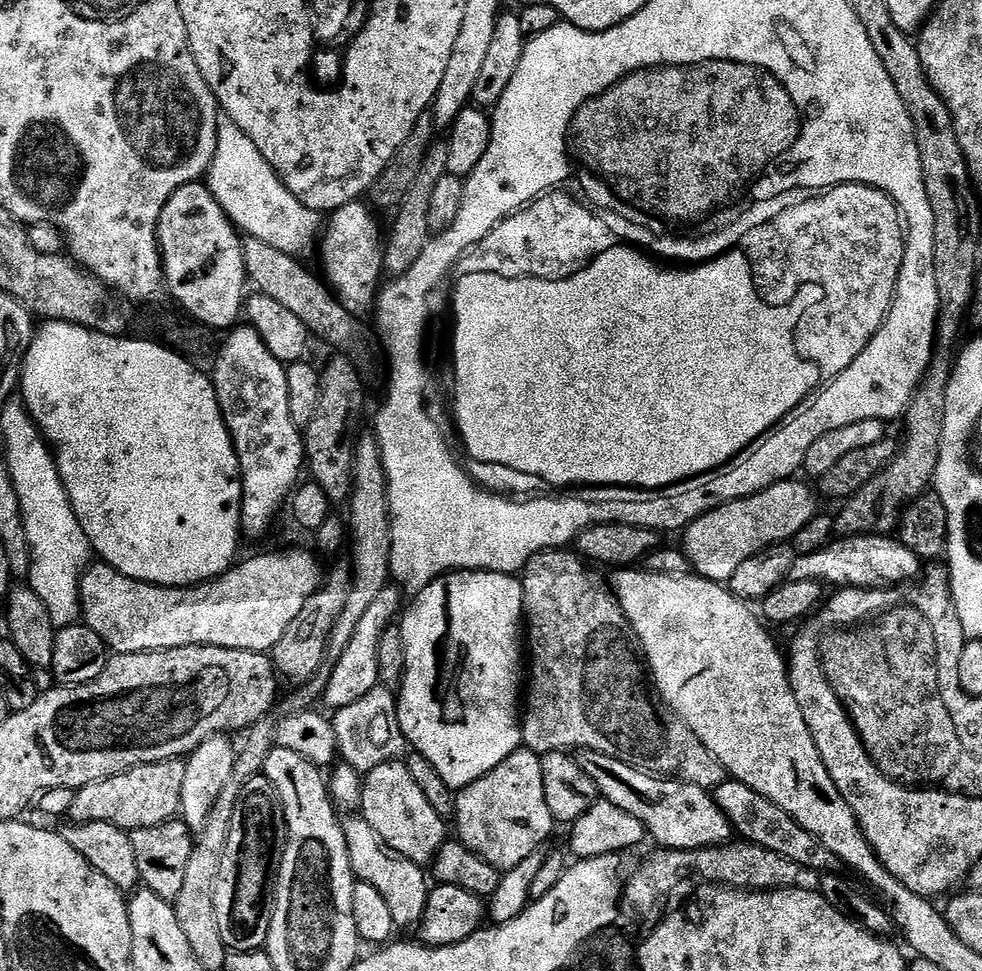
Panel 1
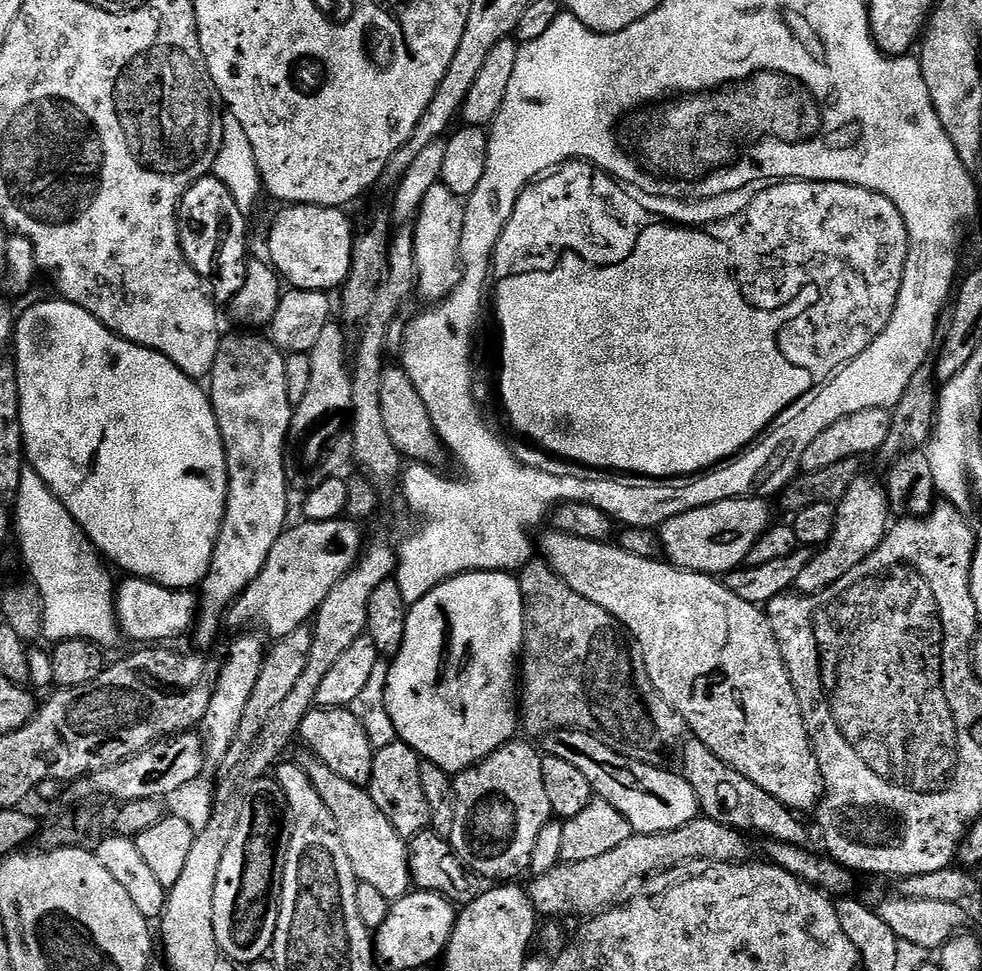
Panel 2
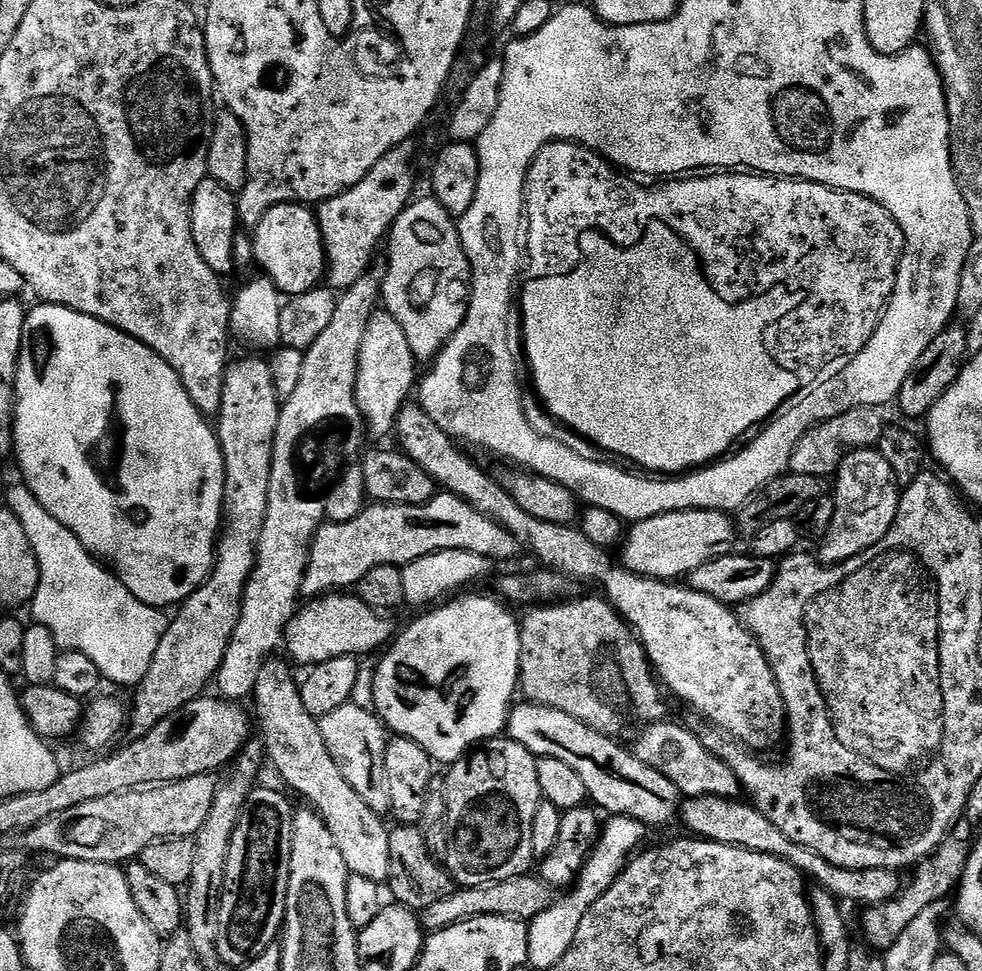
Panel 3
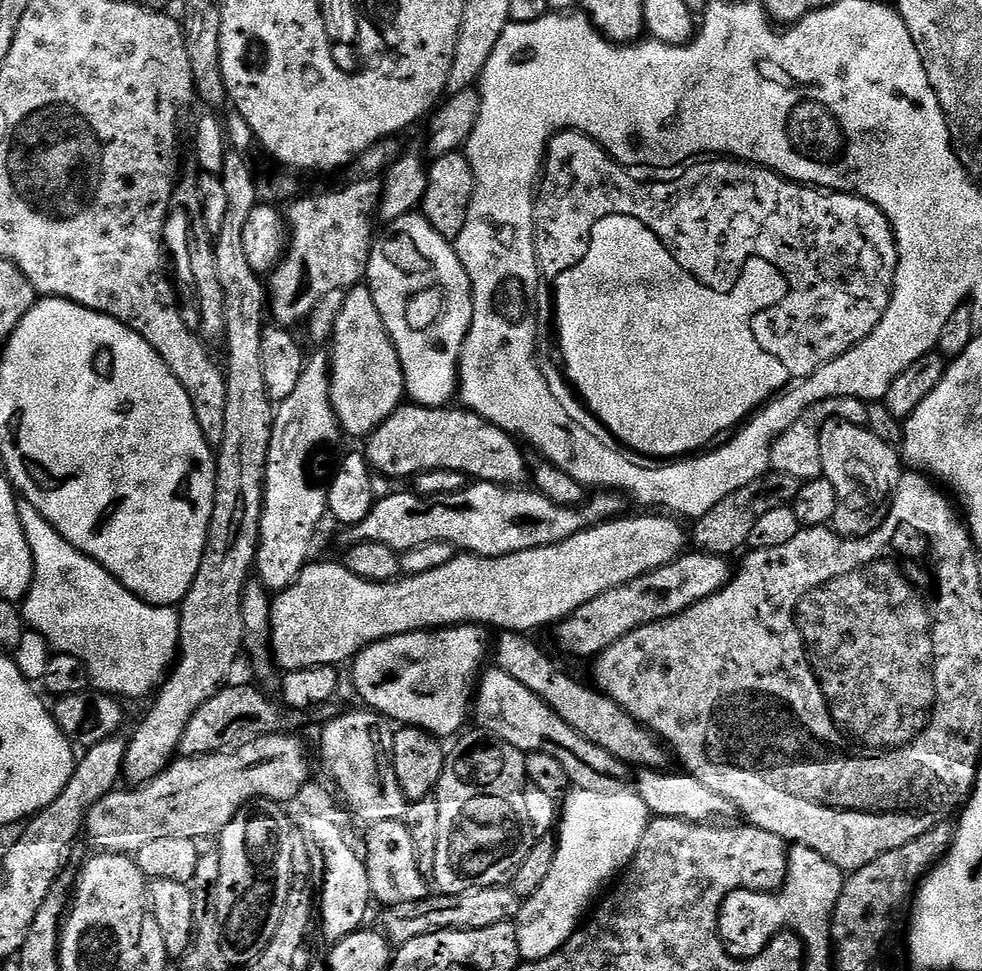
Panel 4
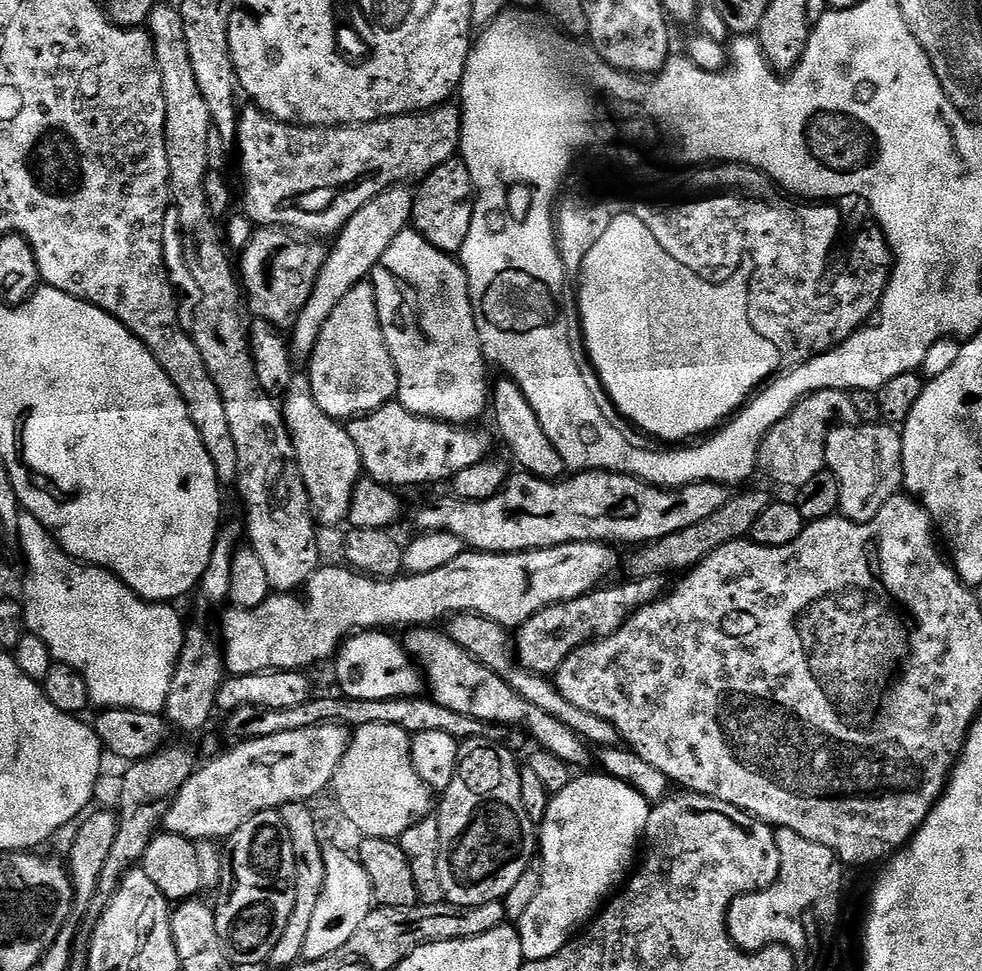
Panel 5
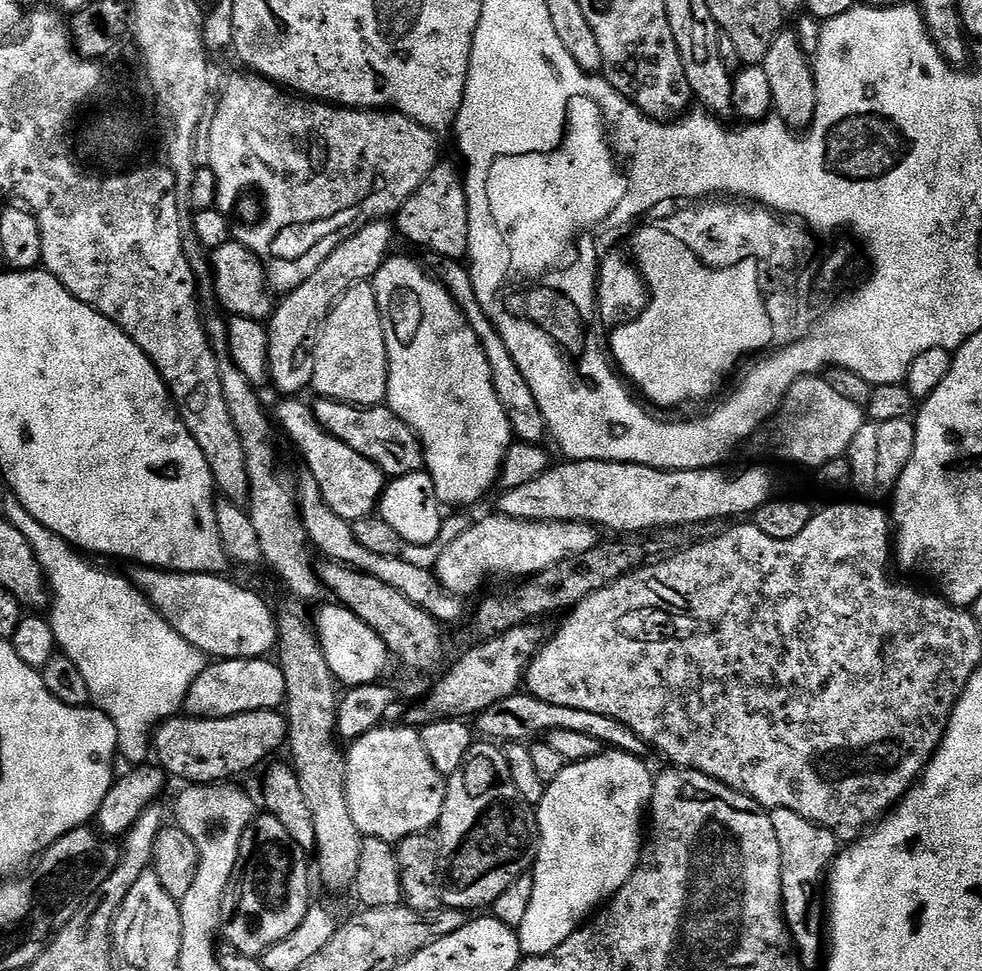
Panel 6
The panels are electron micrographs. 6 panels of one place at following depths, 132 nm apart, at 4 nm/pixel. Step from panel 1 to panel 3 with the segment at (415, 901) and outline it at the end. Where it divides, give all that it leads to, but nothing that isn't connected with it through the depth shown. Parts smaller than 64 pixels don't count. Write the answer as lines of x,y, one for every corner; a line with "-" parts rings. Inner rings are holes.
269,658
262,670
258,670
254,693
255,719
264,720
262,739
267,763
276,767
277,774
284,779
283,787
289,793
305,796
309,800
305,801
326,822
330,834
334,834
334,842
338,842
338,850
342,850
349,873
383,885
390,874
389,825
384,825
385,817
370,810
362,794
342,778
338,762
334,762
330,750
326,750
319,719
312,716
310,710
306,710
306,702
302,702
300,684
288,669
289,661
276,659

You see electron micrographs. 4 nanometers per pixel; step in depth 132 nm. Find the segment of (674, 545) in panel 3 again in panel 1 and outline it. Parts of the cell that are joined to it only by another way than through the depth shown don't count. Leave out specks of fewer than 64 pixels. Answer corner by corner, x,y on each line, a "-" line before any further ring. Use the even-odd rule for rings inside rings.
800,478
783,480
758,494
718,506
683,529
682,551
695,575
727,582
734,570
738,570
738,566
746,562
746,558
754,558
754,554
772,544
791,541
798,534
798,530
806,526
806,522
818,515
817,493
813,489
812,493
803,482
805,483

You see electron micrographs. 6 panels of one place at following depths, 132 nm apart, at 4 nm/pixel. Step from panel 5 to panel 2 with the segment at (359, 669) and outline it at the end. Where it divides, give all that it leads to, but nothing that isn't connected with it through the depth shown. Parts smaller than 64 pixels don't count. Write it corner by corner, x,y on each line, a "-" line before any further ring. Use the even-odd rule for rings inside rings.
464,572
461,576
451,576
443,584
430,590
426,598
411,605
406,622
406,638
402,642
402,650
391,661
388,685
385,690
386,706
393,720
397,737
409,744
417,754
425,760
442,766
450,774
463,772
473,764
485,760
489,754
513,739
518,732
518,661
524,647
524,599
520,589
520,581
512,572

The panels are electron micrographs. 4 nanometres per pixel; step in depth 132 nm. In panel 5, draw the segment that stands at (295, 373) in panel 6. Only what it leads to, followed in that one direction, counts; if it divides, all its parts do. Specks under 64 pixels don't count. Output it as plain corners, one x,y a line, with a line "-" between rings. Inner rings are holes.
393,186
378,194
366,206
361,208
344,223
343,228
335,233
330,247
327,249
324,265
314,282
314,288
308,301
302,306
290,328
290,351
296,362
307,362
312,358
318,338
322,334
322,326
334,314
334,306
346,298
346,294
355,284
363,284
371,277
378,266
382,254
386,254
390,242
400,232
409,227
412,218
413,189
408,186

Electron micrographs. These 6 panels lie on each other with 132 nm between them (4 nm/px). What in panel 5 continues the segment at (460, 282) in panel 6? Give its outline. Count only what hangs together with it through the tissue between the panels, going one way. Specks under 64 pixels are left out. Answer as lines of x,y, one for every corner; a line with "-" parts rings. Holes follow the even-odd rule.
500,378
500,381
498,381
497,384
495,381
495,383
491,385
490,416
491,416
491,412
492,412
493,418
496,419
496,432
497,433
495,432
495,435
498,437
498,440
499,440
498,435
500,435
501,442
504,443
506,447
508,447
509,454
507,453
507,455
511,457
511,459
514,461
514,464
515,464
514,459
516,459
516,464
518,467
520,467
517,469
523,470
525,473
527,473
527,475
537,476
538,478
542,478
543,480
558,480
558,479
561,479
561,477
565,475
566,469
564,467
564,463
562,462
562,454
558,454
558,450
554,450
554,442
550,442
550,437
546,435
546,430
542,430
542,422
538,422
538,414
534,410
534,406
530,406
530,402
526,398
526,394
524,393
524,391
522,391
521,388
518,387
517,384
512,383
512,381
507,378

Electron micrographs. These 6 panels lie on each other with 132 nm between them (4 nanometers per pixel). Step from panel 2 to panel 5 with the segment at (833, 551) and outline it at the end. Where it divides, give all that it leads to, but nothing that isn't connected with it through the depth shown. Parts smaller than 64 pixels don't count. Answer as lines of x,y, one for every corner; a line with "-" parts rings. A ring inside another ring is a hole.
841,424
832,427
826,438
825,462
827,471
833,472
838,478
840,490
839,515
855,524
868,524
890,502
890,498
897,495
904,487
904,463
902,462
903,435
893,425
885,424

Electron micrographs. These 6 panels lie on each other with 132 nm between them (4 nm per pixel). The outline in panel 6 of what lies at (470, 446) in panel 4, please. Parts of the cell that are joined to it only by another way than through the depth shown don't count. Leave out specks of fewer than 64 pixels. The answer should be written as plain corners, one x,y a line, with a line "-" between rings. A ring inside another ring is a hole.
323,398
315,402
317,404
313,403
311,409
321,428
352,450
356,450
358,454
362,454
362,457
368,458
374,466
384,472
385,477
405,476
424,468
424,448
420,440
414,430
410,430
410,426
406,426
406,422
402,422
402,418
398,418
398,414
394,414
391,408
358,408
354,404
343,404
337,400

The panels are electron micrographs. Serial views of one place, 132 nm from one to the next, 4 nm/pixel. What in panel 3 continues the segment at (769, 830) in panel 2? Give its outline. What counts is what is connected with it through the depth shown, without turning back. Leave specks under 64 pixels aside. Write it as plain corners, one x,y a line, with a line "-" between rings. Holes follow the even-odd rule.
649,724
639,733
636,745
631,745
632,755
638,758
638,762
646,762
650,770
658,770
674,786
678,786
681,797
693,796
717,796
723,800
730,800
741,795
740,779
734,774
734,770
724,760
716,755
711,747
707,748
694,733
680,724

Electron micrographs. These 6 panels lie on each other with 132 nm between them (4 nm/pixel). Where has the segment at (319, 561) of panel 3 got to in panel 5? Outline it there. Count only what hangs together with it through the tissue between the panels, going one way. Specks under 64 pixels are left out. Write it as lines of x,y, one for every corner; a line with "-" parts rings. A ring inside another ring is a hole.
589,470
558,480
543,480
527,474
516,475
509,479
498,494
494,494
494,498
486,498
484,501
449,498
432,500
422,505
416,512
419,531
424,534
449,532
460,538
469,549
478,552
531,552
533,548
553,548
559,544
591,540
621,540
624,544
632,544
628,546
643,546
658,538
666,538
666,534
686,530
686,526
694,526
694,522
702,522
702,518
710,518
714,510
722,510
722,506
726,506
730,495
725,485
714,482
698,482
681,488
659,488
637,476
627,476
621,472

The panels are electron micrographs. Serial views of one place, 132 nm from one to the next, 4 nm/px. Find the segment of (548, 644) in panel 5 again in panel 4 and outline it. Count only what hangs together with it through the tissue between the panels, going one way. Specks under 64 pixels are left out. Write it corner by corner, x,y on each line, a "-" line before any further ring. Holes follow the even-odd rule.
685,551
674,562
642,574
622,586
614,586
614,590
606,590
606,594
598,594
598,598
590,598
590,602
578,606
578,610
555,625
556,644
572,656
595,658
614,646
614,642
626,638
626,634
647,624
669,620
671,616
685,612
690,606
725,588
734,575
733,565
728,563
725,557
709,552

